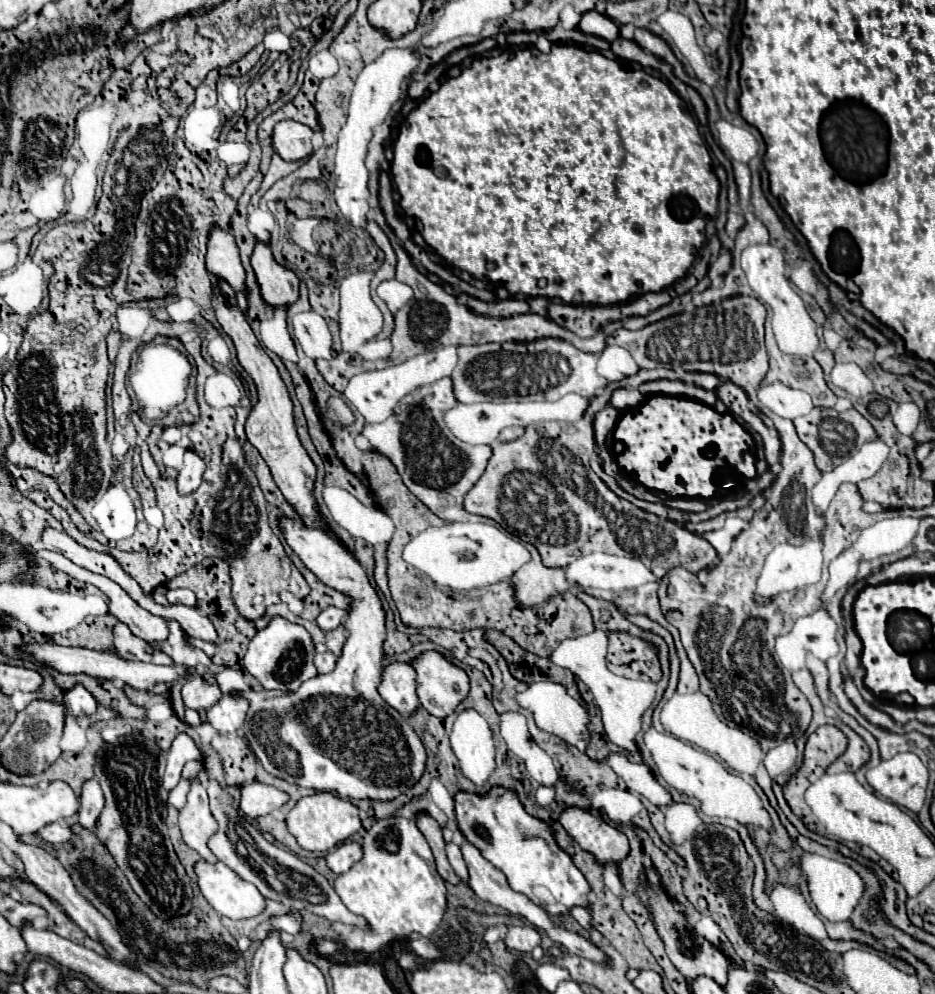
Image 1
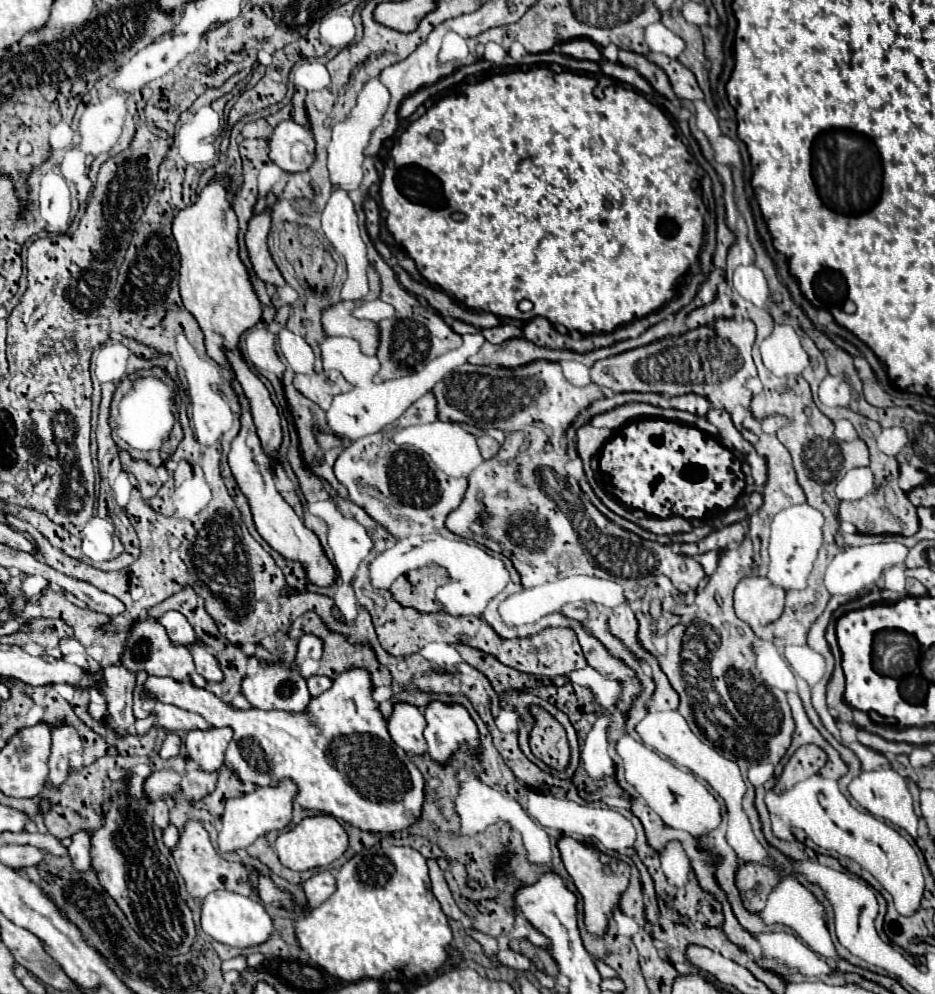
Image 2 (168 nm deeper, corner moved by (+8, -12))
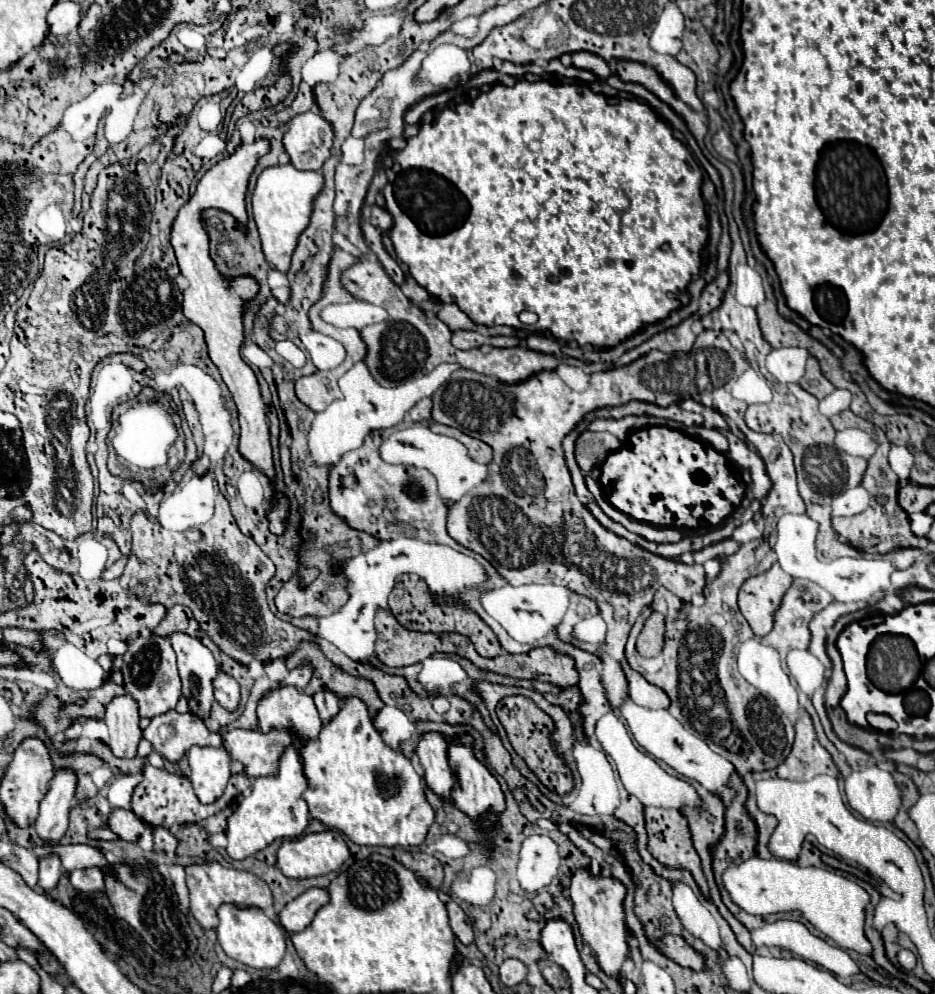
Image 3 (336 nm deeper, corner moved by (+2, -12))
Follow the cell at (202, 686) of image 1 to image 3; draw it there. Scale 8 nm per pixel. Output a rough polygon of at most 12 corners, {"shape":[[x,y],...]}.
{"shape":[[174,710],[152,718],[142,738],[178,764],[208,746],[204,722]]}

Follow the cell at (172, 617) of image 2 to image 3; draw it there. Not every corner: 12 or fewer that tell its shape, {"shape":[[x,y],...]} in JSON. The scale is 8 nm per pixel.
{"shape":[[172,634],[188,714],[206,720],[218,664],[188,634]]}

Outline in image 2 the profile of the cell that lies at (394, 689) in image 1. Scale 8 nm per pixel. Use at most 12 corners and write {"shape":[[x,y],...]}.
{"shape":[[396,702],[388,718],[392,740],[408,754],[428,750],[424,714]]}

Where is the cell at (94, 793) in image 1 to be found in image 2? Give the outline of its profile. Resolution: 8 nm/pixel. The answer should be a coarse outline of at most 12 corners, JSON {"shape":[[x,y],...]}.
{"shape":[[90,832],[72,836],[68,854],[76,870],[90,868]]}

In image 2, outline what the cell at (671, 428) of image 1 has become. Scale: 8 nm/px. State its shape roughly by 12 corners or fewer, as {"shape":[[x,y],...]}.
{"shape":[[642,418],[600,454],[602,486],[658,518],[720,516],[742,464],[696,426]]}

